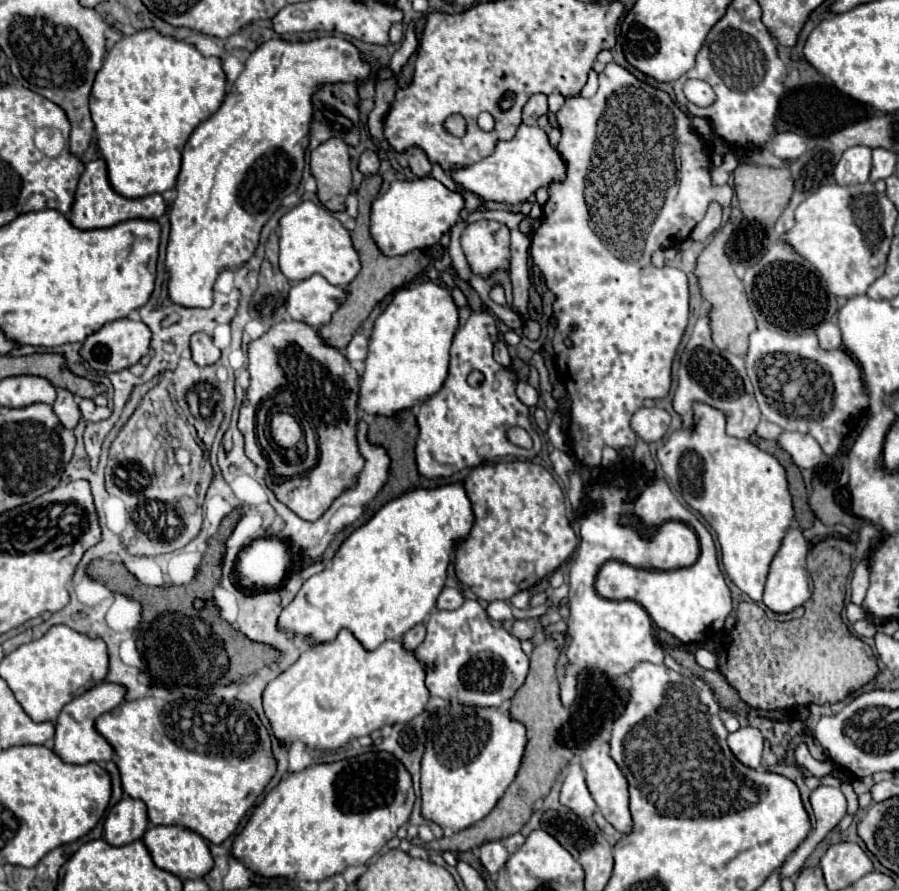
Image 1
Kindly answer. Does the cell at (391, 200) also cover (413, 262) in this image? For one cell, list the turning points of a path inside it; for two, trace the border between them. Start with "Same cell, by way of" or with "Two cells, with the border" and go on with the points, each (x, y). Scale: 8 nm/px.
Two cells, with the border (379, 194), (371, 204), (369, 230), (372, 241), (376, 243), (380, 253), (386, 255), (386, 257), (397, 257), (407, 255), (410, 251), (426, 251)

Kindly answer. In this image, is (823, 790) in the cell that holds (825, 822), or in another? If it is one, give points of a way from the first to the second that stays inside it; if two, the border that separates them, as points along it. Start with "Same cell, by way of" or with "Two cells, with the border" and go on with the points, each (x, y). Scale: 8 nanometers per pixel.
Same cell, by way of (820, 805)

